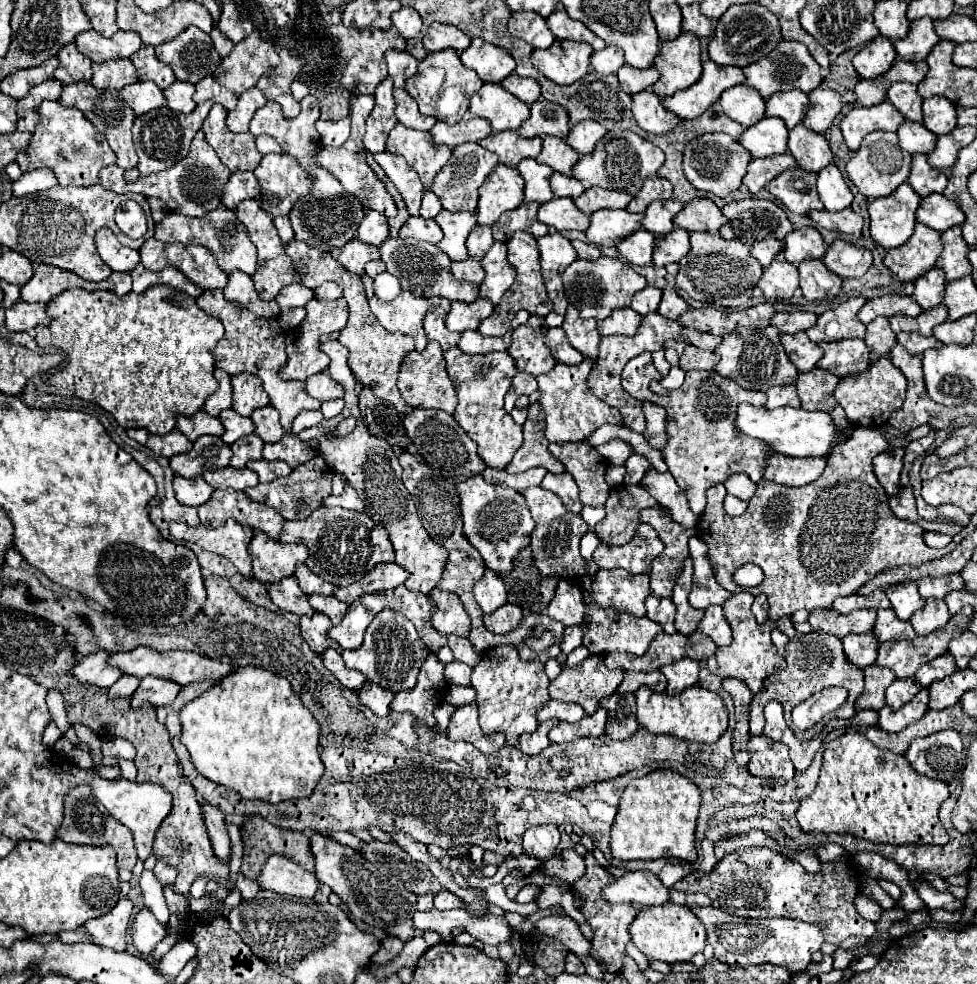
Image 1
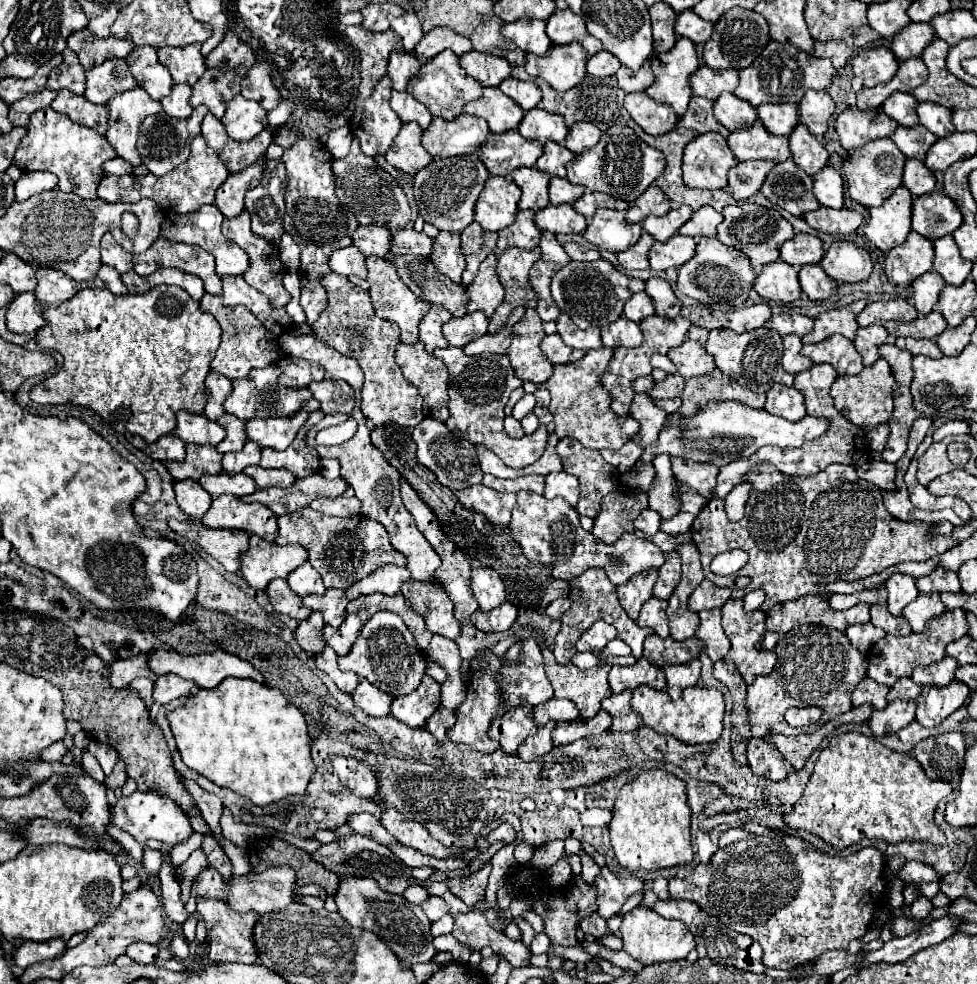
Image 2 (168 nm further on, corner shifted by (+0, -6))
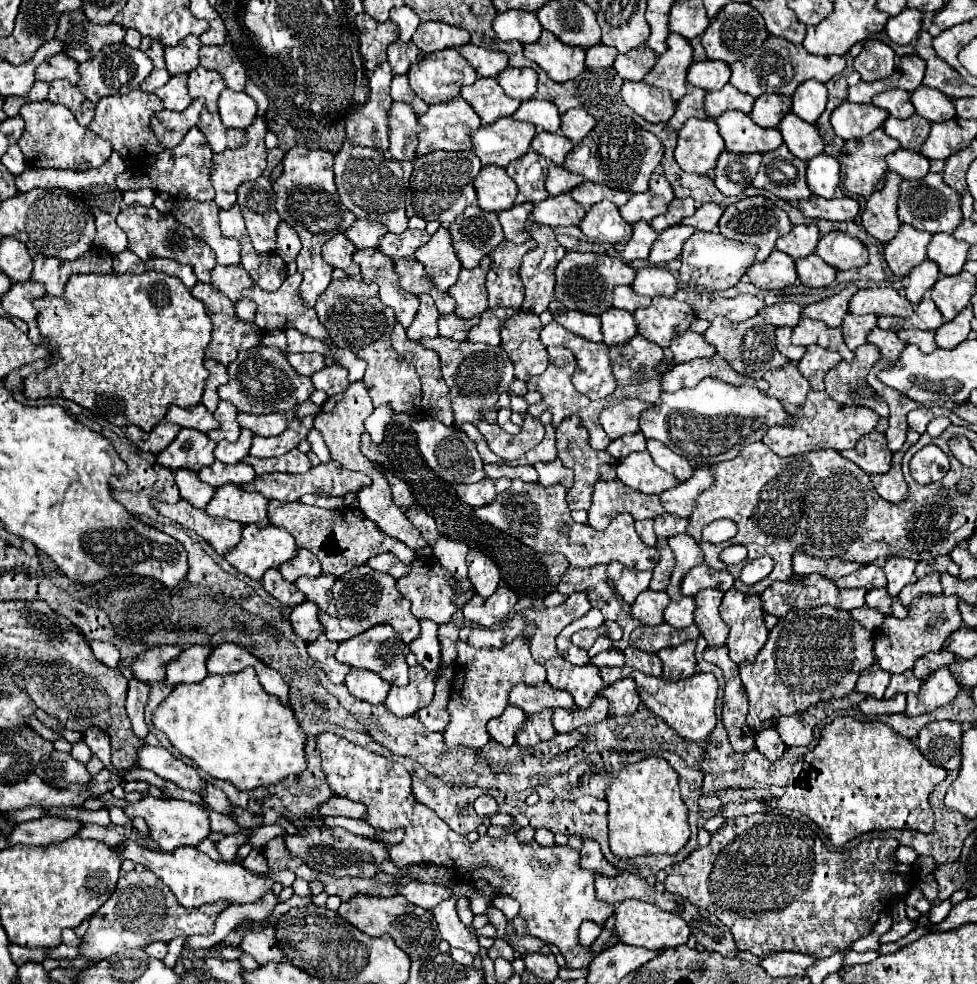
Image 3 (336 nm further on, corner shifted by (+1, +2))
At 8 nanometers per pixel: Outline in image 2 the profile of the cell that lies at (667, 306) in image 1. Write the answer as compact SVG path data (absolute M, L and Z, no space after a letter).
M649 278L649 280L645 280L645 292L651 298L651 302L655 304L655 312L659 316L675 318L679 314L681 302L675 296L669 282L665 282L661 278Z

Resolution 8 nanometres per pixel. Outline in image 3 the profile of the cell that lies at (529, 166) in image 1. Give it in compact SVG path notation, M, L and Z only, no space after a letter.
M528 152L522 158L514 160L506 168L506 172L518 184L516 204L522 204L522 202L538 204L540 200L546 200L550 196L546 186L544 186L544 182L546 182L546 166L544 166L542 156L538 156L534 152Z

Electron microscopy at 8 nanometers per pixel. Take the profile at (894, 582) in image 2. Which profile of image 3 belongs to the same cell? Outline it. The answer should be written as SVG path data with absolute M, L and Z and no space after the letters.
M888 558L886 564L884 564L884 574L888 578L888 584L886 584L886 590L890 592L890 596L898 596L898 592L916 582L916 576L914 576L914 566L916 562L910 560L910 558Z

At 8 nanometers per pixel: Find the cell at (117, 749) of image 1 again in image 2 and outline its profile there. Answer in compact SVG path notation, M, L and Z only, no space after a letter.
M119 760L117 762L117 766L115 766L115 770L105 778L105 786L109 788L109 790L115 790L115 788L121 788L123 784L125 784L125 780L127 780L127 772L125 772L125 764Z

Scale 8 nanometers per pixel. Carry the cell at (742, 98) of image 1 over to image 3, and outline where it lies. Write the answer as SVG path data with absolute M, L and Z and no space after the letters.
M726 84L722 90L708 92L704 98L704 108L708 110L706 114L712 120L722 116L722 112L728 112L728 110L740 110L744 114L750 114L752 104L754 104L754 98L750 94L742 94L730 84Z

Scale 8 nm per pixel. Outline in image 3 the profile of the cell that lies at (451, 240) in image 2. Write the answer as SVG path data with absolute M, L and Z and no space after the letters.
M442 226L438 232L416 250L416 260L424 264L426 274L432 278L440 292L446 292L450 286L458 282L460 274L460 260L454 252L450 232Z

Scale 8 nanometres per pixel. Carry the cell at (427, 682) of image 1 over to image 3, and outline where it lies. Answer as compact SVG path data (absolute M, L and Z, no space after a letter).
M422 666L410 668L410 682L404 688L392 686L384 706L398 718L414 716L420 708L428 706L434 696L434 676Z

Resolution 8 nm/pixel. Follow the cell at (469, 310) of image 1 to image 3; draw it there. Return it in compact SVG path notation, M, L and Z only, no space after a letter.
M448 314L448 316L440 316L438 318L438 330L440 330L440 336L444 338L450 338L450 340L456 340L456 342L464 342L470 328L478 324L478 318L460 318L456 314Z

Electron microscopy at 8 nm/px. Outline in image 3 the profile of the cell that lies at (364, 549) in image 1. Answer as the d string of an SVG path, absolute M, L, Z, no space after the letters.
M270 502L268 504L268 520L272 526L286 528L300 548L314 552L314 556L322 564L322 572L334 574L336 578L350 572L350 568L364 564L370 556L392 552L404 564L410 564L416 558L406 544L386 536L372 520L366 520L358 508L344 508L344 510L324 510L306 506L302 502Z

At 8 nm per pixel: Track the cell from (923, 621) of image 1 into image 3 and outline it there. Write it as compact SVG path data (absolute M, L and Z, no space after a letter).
M932 572L932 574L924 576L924 578L916 580L914 584L908 584L906 588L902 588L902 592L898 594L898 598L900 598L900 602L902 602L906 608L910 608L912 600L918 598L918 596L922 596L922 594L930 594L930 596L938 596L938 594L942 594L940 574Z

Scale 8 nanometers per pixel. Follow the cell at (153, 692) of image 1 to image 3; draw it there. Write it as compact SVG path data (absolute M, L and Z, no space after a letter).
M192 646L184 650L178 658L174 658L166 666L166 682L170 686L178 686L186 682L202 682L206 678L208 654L210 654L210 646Z

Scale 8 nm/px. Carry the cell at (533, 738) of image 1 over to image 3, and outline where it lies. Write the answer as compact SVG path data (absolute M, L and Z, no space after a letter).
M542 710L540 714L532 714L526 720L526 726L516 734L516 744L520 746L536 746L544 740L554 738L556 730L552 726L552 712Z

